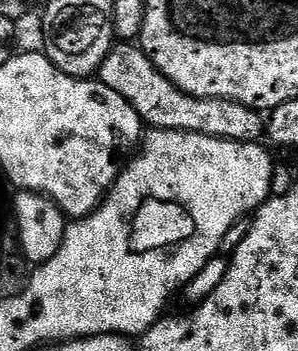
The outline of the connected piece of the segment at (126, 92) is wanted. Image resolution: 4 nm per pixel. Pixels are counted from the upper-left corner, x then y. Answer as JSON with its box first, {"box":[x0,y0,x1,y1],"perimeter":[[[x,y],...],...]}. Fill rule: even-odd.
{"box":[98,42,266,142],"perimeter":[[[120,42],[113,46],[102,62],[98,79],[100,83],[110,86],[114,94],[122,94],[122,98],[134,106],[141,120],[152,130],[193,132],[219,140],[256,142],[261,139],[266,128],[261,113],[255,108],[247,108],[233,100],[215,100],[183,92],[177,84],[170,82],[170,78],[157,70],[143,48],[132,42]]]}

